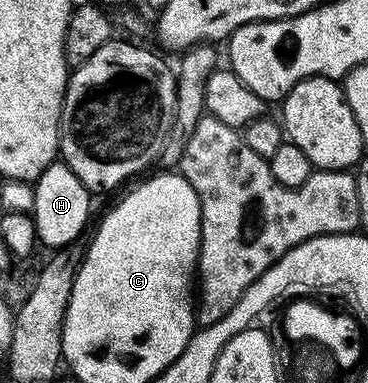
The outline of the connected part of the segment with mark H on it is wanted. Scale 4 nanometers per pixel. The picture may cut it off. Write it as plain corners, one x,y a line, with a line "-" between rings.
62,160
51,162
49,168
45,168
45,172
41,172
41,176
35,179
33,189
33,202
29,213
35,221
36,239
42,245
44,242
51,246
52,251
76,245
91,218
92,191
87,190
81,180
77,180
73,168
69,168

